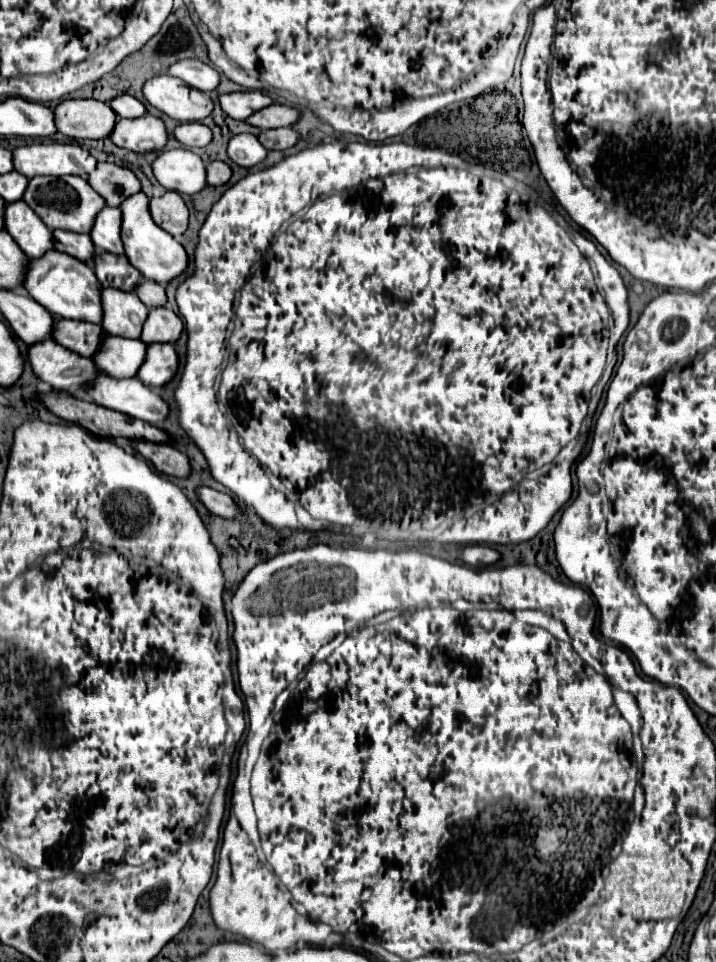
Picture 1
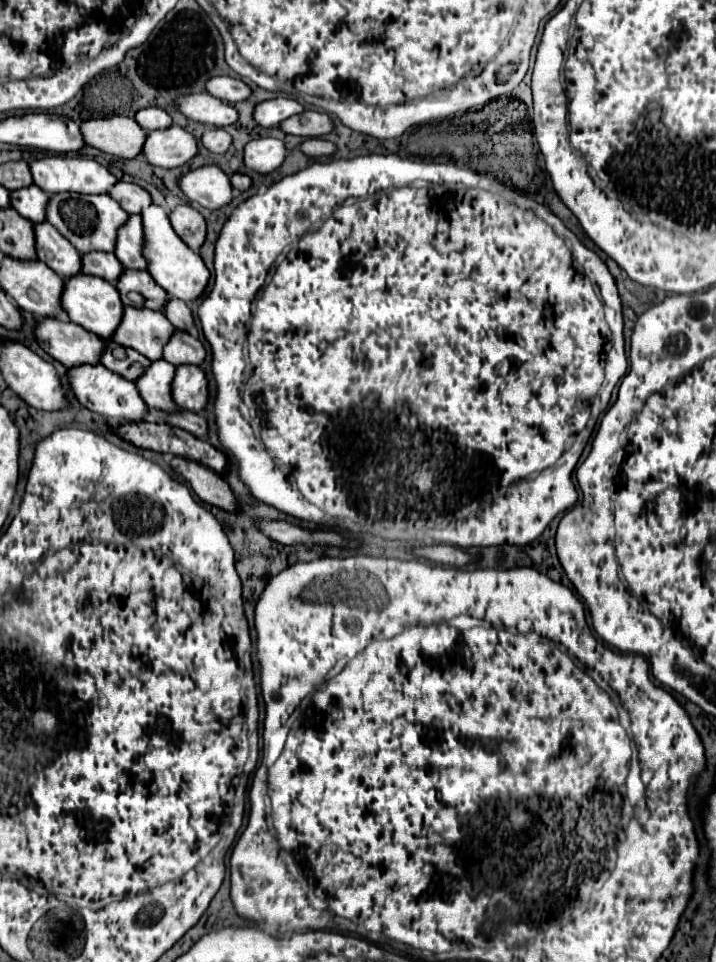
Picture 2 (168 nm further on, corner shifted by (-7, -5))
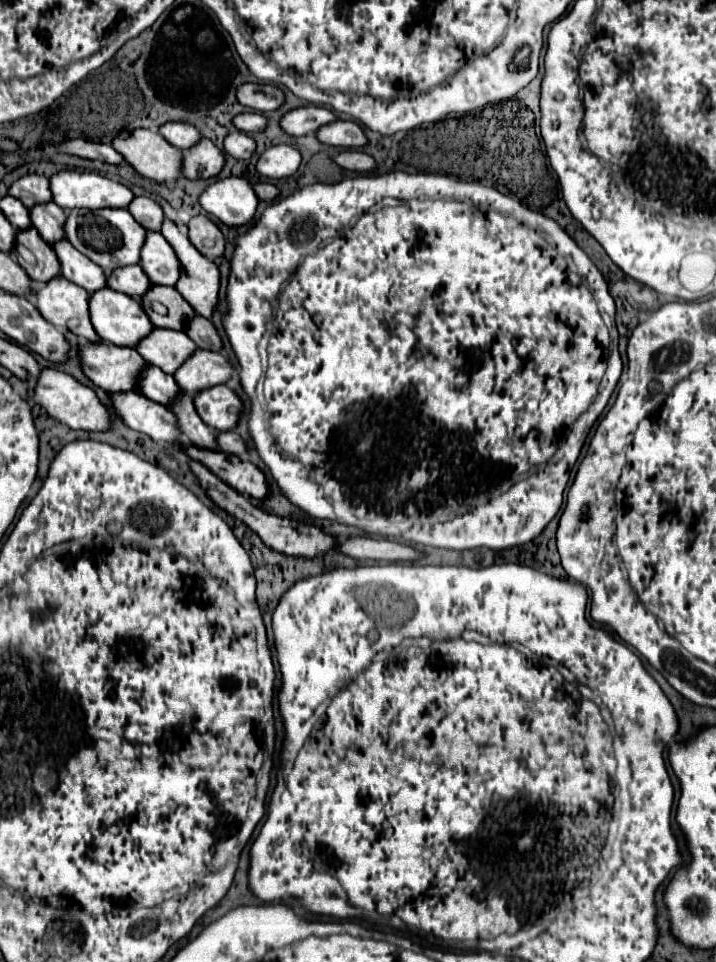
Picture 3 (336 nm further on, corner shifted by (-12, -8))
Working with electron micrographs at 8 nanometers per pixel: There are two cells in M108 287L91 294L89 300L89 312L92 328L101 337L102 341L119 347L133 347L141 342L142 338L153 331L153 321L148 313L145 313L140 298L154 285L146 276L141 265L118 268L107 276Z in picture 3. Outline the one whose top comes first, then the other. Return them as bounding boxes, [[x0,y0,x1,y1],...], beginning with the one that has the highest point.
[[107,264,154,299],[89,287,153,348]]

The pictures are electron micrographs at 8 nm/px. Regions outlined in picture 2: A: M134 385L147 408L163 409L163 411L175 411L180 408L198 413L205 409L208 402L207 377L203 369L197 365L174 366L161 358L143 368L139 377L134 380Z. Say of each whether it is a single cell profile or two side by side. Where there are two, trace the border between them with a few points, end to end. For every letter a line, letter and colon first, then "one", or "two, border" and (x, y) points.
A: two, border (175, 366), (170, 381), (170, 396), (177, 407)

